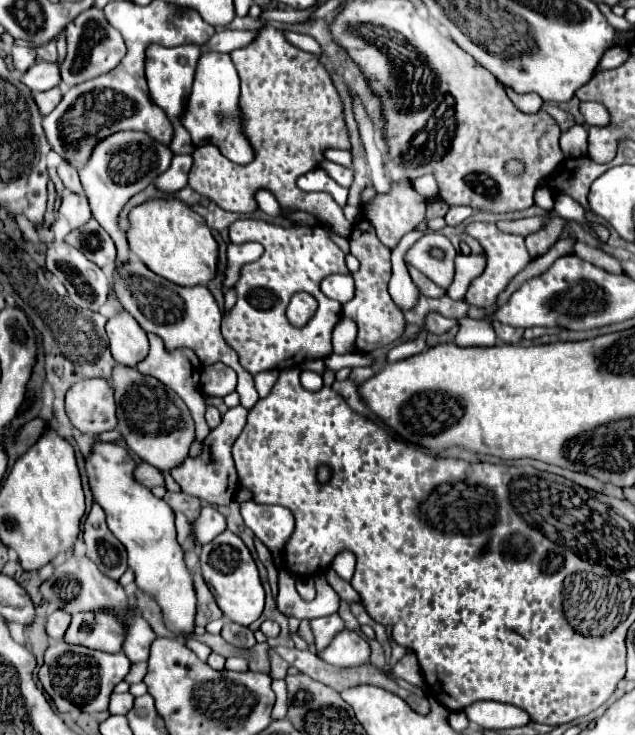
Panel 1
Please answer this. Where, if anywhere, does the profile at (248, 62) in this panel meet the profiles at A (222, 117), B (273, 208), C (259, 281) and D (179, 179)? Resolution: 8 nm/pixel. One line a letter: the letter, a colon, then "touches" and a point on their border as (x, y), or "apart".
A: touches (239, 124)
B: touches (268, 190)
C: touches (325, 224)
D: touches (190, 169)

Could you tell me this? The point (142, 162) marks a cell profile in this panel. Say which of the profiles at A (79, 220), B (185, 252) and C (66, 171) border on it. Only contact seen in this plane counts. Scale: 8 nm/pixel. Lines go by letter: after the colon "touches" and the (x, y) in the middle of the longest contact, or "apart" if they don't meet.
A: touches (87, 204)
B: touches (128, 244)
C: touches (80, 181)

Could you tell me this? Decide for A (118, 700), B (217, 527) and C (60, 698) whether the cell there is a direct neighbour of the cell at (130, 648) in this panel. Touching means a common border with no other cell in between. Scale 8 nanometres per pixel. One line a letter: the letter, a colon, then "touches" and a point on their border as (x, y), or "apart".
A: apart
B: apart
C: touches (126, 656)

